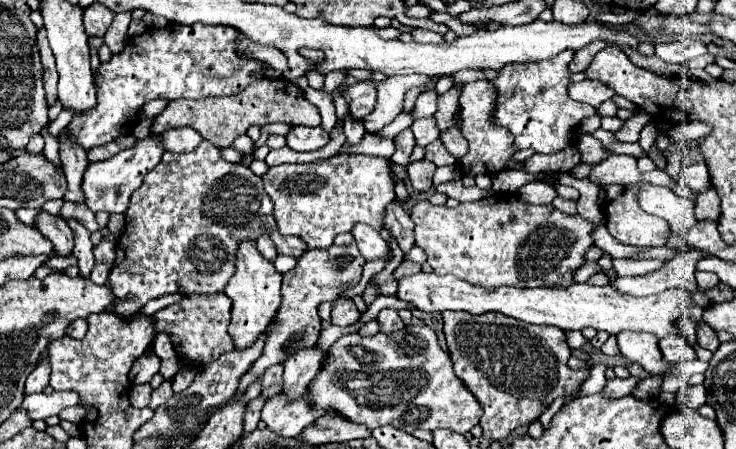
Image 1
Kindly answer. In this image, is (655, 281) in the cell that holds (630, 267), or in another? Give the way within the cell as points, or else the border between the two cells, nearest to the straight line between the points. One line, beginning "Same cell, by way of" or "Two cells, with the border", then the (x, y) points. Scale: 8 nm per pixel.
Two cells, with the border (618, 277), (645, 276), (646, 274), (650, 274), (650, 272), (656, 272), (656, 270), (660, 270), (660, 268), (664, 266), (666, 262)

